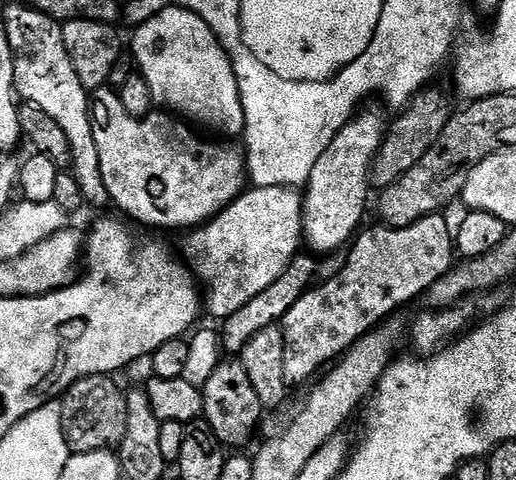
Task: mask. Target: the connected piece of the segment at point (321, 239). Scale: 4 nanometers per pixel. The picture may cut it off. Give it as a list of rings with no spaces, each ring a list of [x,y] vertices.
[[[361,114],[351,118],[350,123],[334,137],[332,144],[324,148],[304,187],[302,236],[305,245],[310,245],[309,249],[315,255],[330,256],[343,249],[363,225],[361,222],[366,214],[366,193],[372,190],[370,167],[386,136],[388,122],[378,114]]]

